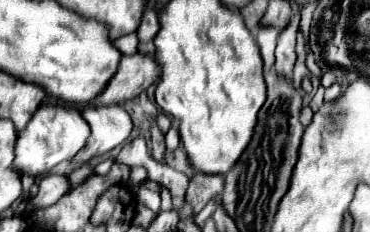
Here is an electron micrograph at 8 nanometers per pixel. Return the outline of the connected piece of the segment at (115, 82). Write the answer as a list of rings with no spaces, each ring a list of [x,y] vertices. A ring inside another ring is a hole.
[[[141,53],[123,55],[115,75],[109,79],[107,87],[91,103],[67,103],[67,101],[47,95],[43,99],[43,105],[61,105],[61,107],[77,109],[77,111],[83,111],[89,105],[93,107],[115,105],[115,103],[121,105],[127,99],[133,99],[135,95],[145,91],[153,81],[157,81],[157,77],[159,77],[159,67],[153,55],[141,55]]]

